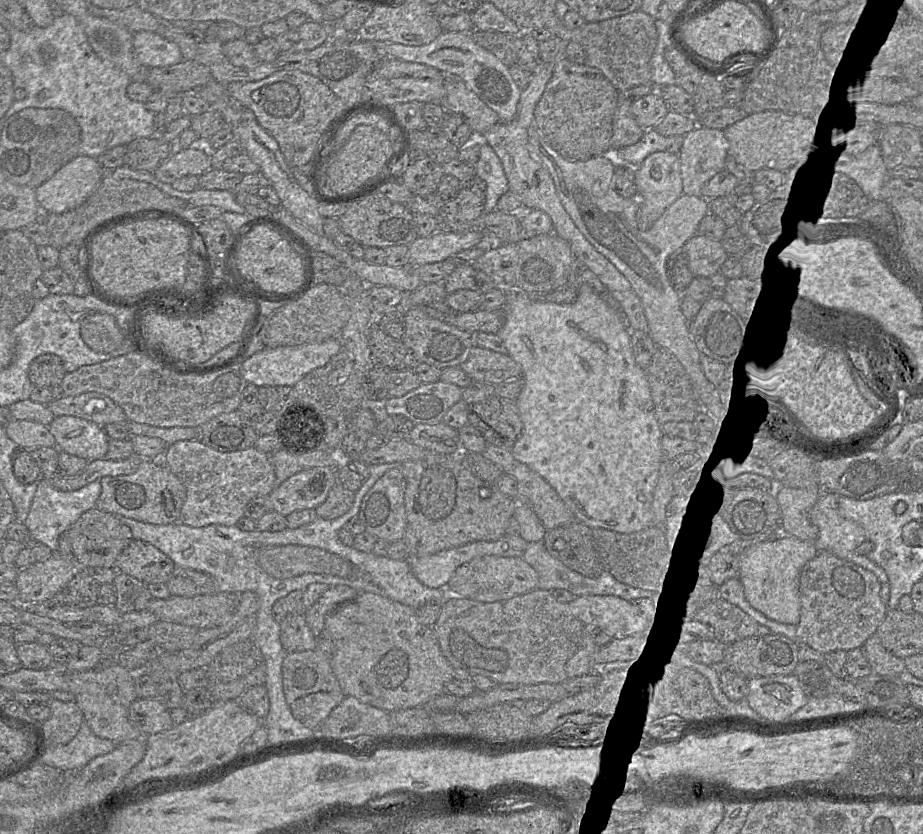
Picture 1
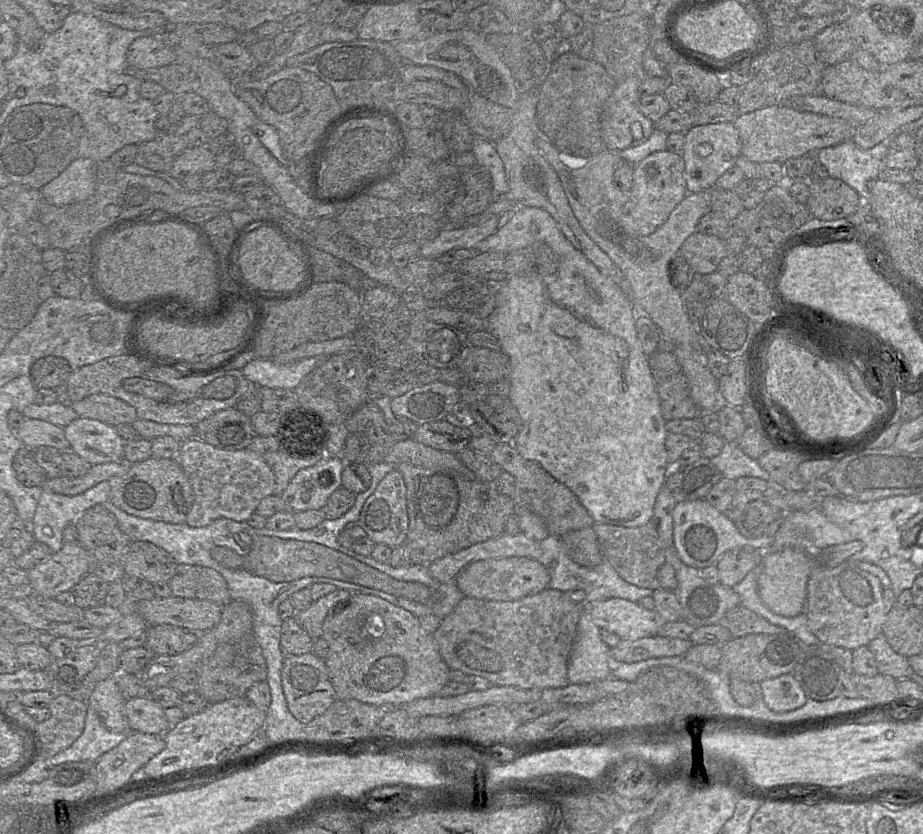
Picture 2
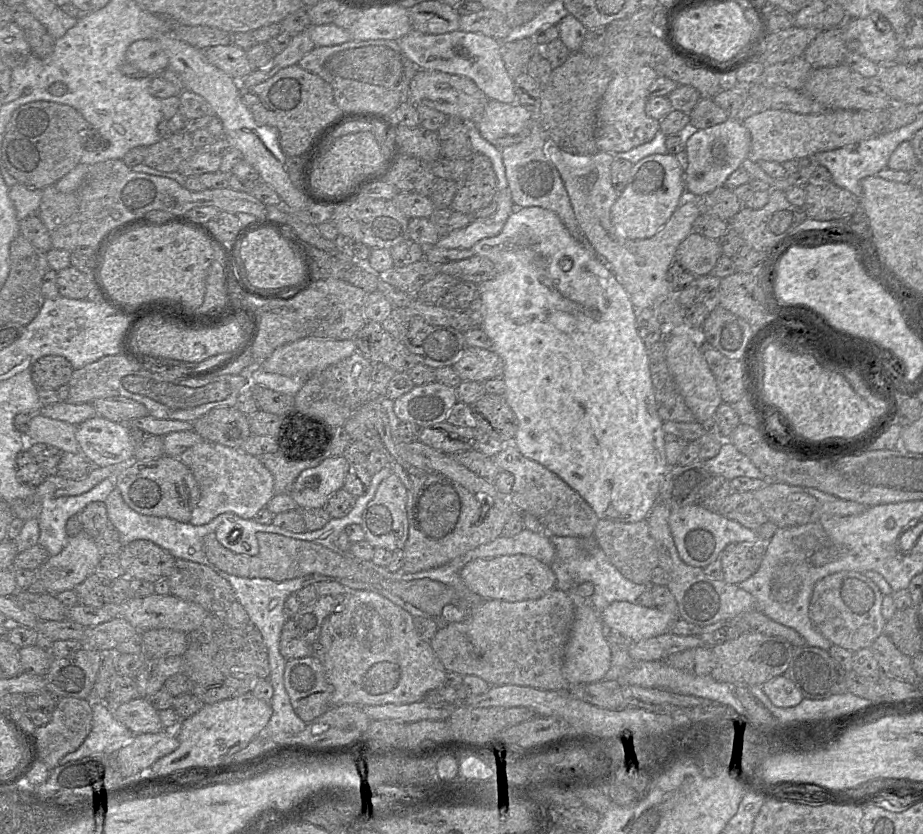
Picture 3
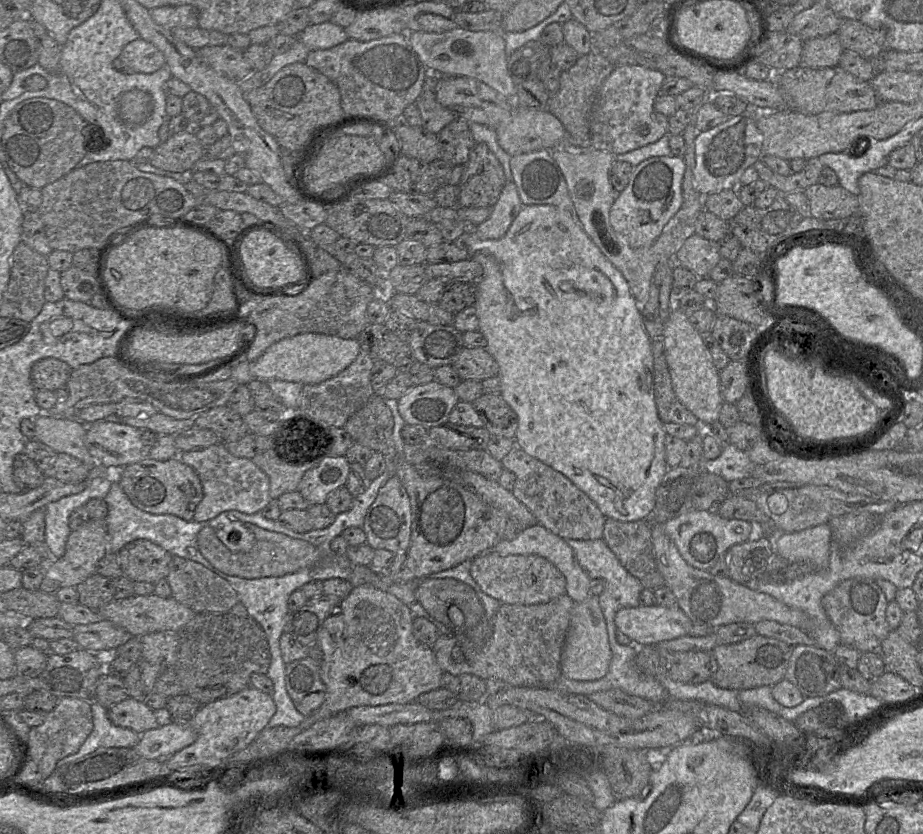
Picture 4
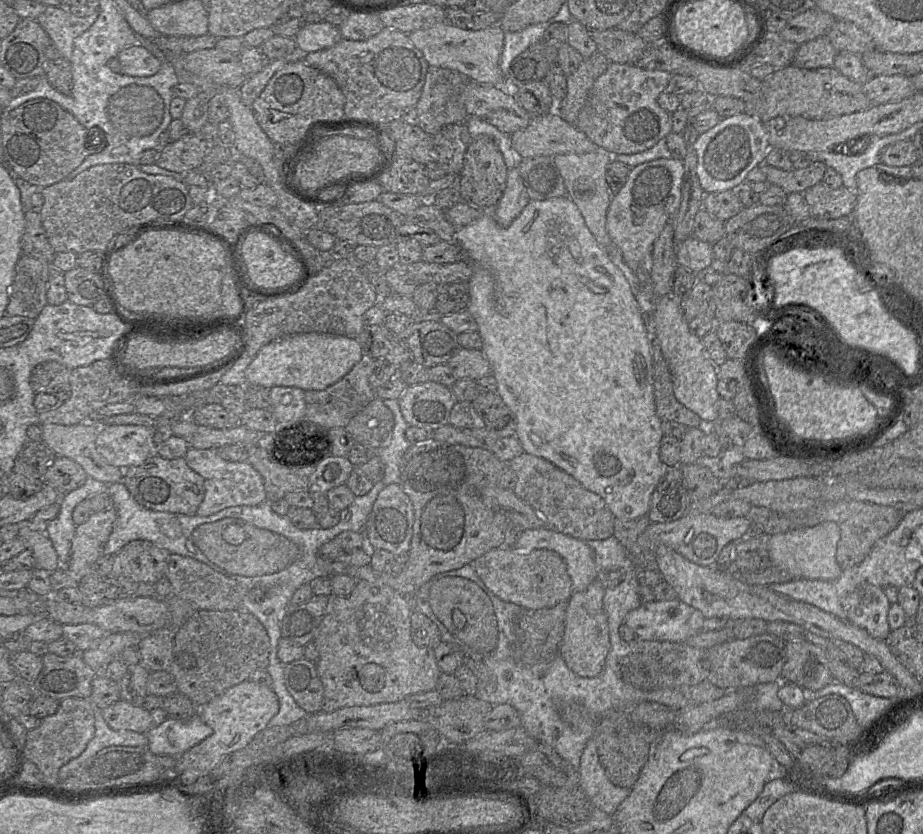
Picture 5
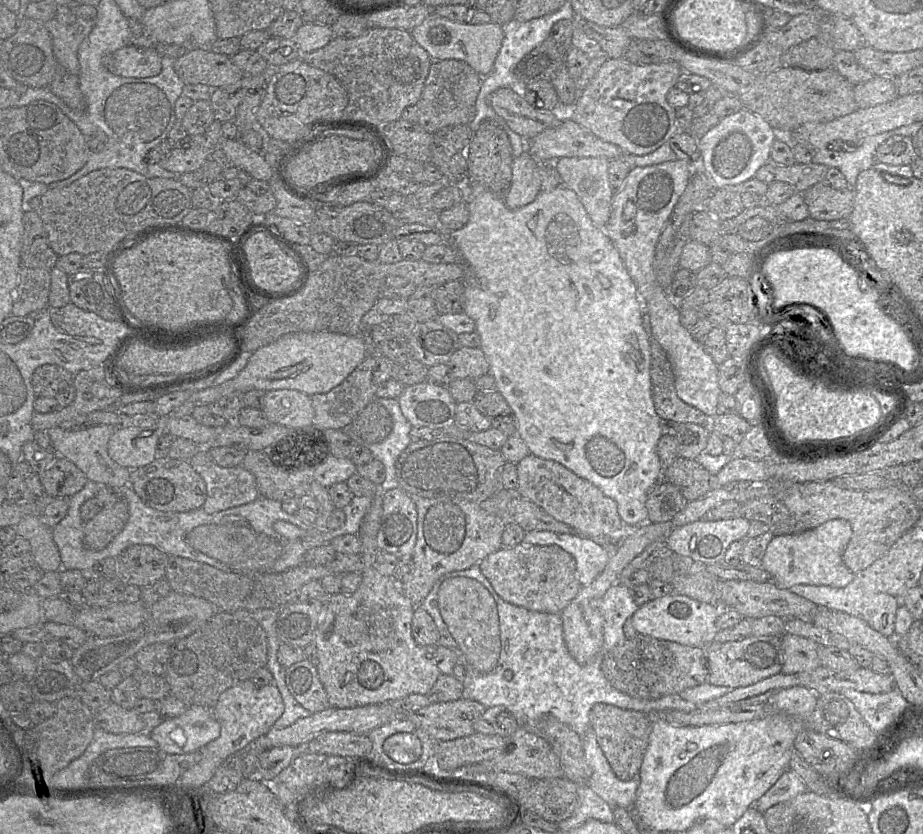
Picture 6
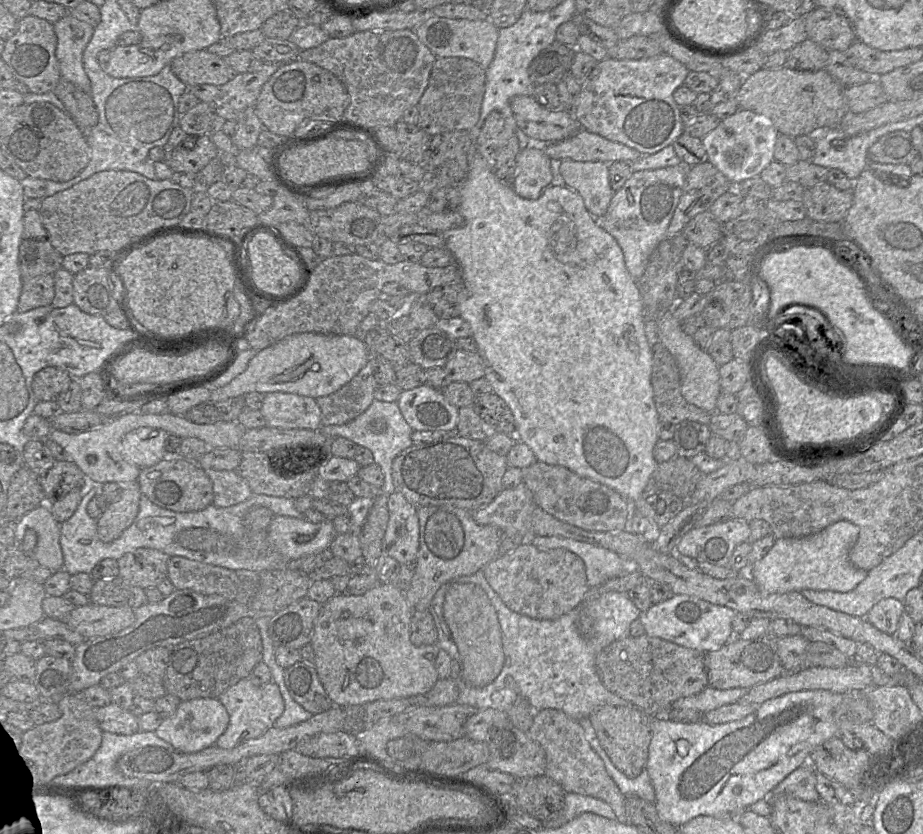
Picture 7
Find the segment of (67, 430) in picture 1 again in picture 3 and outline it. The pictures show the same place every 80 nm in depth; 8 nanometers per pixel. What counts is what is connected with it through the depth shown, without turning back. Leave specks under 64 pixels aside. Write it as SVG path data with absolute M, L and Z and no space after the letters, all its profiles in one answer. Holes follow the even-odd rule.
M96 415L76 425L80 452L95 467L121 467L134 458L128 425Z

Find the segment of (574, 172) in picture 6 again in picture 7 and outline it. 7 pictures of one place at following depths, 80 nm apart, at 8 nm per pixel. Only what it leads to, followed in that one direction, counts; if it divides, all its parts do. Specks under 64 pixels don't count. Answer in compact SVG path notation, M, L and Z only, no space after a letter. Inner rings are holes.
M560 160L564 181L582 197L596 219L605 215L615 192L610 186L608 165L598 161Z

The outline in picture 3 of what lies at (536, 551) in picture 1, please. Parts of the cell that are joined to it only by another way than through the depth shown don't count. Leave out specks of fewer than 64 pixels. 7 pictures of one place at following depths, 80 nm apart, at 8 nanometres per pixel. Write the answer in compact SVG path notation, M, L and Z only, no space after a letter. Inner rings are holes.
M550 536L555 547L555 558L550 568L556 577L556 589L564 592L577 588L578 585L590 582L594 585L594 592L587 602L601 614L603 610L615 601L637 603L639 596L650 585L637 584L625 578L619 570L609 561L604 551L598 546L594 536L591 537L567 537Z

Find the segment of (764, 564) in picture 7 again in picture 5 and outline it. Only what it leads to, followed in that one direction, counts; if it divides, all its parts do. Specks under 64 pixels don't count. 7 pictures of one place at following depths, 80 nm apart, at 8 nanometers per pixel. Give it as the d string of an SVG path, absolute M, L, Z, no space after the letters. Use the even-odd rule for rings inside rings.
M833 521L771 535L768 544L770 563L786 570L792 579L835 580L843 571L836 561L839 539L840 529Z

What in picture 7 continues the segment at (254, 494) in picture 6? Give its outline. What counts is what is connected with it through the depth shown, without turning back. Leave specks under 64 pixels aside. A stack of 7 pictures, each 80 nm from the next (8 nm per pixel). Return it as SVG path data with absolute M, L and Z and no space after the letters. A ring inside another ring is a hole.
M204 470L213 485L213 505L229 507L246 501L252 491L246 480L236 471Z

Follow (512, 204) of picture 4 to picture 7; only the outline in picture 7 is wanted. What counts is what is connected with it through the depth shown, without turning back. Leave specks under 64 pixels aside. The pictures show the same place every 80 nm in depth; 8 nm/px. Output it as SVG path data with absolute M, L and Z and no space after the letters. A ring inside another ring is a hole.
M532 143L520 150L516 158L515 193L524 199L535 200L552 181L551 159L541 144Z

